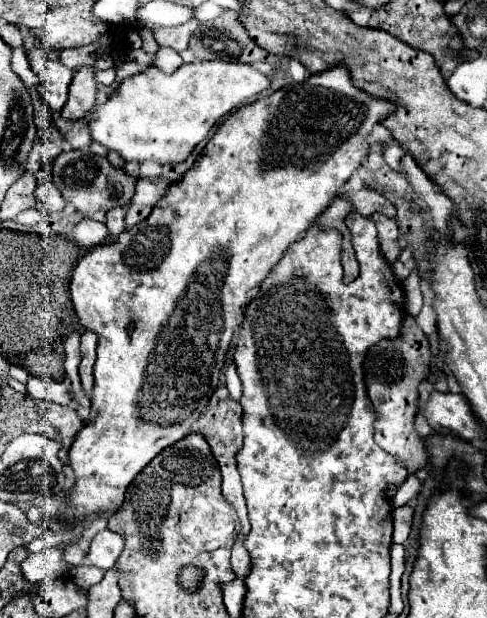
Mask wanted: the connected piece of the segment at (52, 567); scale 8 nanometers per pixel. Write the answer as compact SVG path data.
M53 547L41 553L35 553L23 561L23 575L31 583L39 581L53 581L67 573L67 563L63 559L65 549Z

